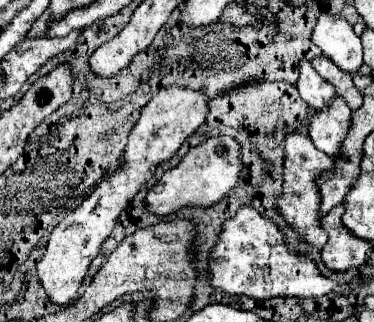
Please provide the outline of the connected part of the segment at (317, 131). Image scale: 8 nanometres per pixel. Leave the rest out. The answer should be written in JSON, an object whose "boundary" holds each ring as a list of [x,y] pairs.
{"boundary":[[[340,97],[332,101],[330,109],[314,113],[308,121],[308,129],[314,145],[320,151],[334,157],[340,155],[350,125],[352,125],[352,109],[348,109],[346,101]]]}

